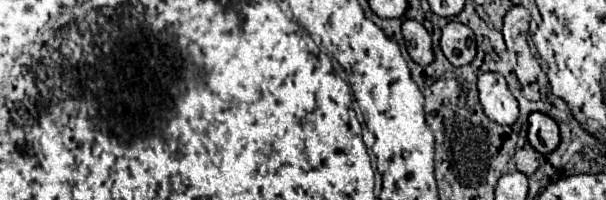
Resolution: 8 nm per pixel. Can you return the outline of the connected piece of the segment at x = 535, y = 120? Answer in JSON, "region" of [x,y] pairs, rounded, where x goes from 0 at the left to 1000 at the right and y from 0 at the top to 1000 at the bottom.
{"region":[[[888,555],[875,565],[875,585],[871,585],[871,705],[888,765],[894,765],[894,775],[911,765],[924,715],[917,605],[898,565],[888,565]]]}

